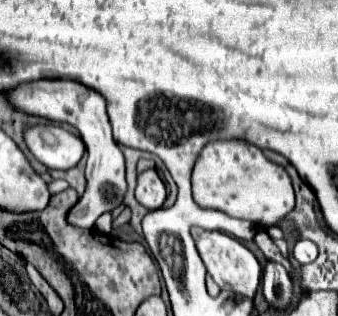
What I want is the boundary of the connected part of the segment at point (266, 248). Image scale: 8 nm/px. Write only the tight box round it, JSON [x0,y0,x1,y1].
[255,232,291,270]

